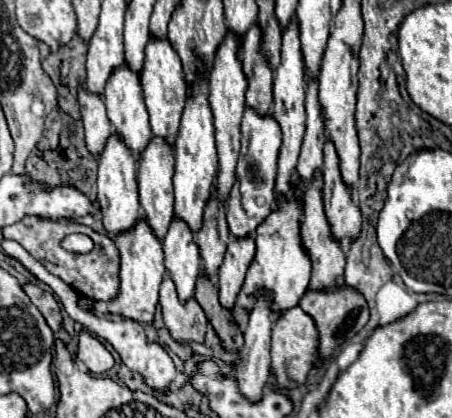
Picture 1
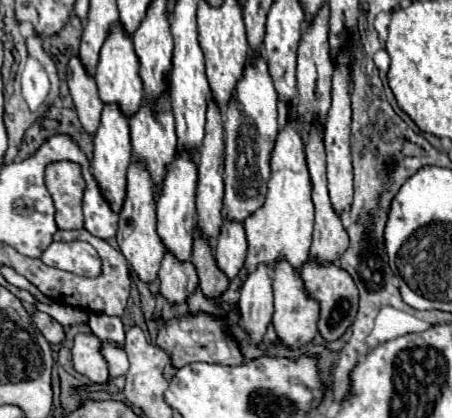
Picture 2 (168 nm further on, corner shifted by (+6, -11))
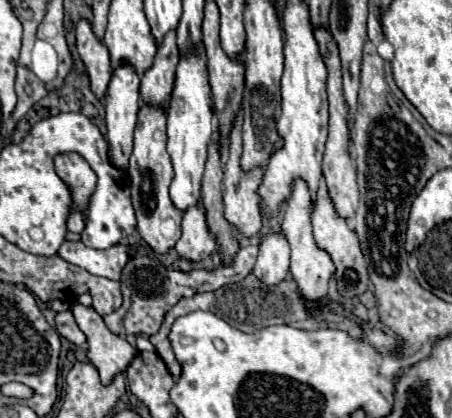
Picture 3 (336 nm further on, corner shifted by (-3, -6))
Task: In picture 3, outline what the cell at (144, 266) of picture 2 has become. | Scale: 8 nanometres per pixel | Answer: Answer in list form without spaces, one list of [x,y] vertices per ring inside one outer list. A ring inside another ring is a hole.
[[[140,104],[138,124],[134,130],[134,152],[130,156],[128,174],[132,180],[132,204],[138,218],[140,236],[152,246],[154,252],[168,252],[180,238],[182,212],[172,206],[168,188],[174,178],[172,160],[166,152],[166,108],[154,104]]]

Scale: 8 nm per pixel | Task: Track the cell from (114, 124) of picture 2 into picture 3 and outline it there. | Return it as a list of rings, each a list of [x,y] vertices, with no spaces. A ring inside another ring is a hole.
[[[122,62],[118,68],[114,68],[106,96],[104,96],[104,106],[106,106],[106,128],[108,128],[108,142],[110,142],[110,160],[114,166],[126,170],[128,158],[132,154],[132,134],[136,126],[136,114],[138,114],[138,90],[140,90],[140,76],[136,74],[134,66],[130,62]]]

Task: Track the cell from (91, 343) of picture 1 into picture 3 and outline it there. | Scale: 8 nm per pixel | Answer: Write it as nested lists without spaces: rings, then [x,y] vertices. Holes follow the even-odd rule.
[[[74,302],[70,310],[76,318],[76,324],[88,338],[88,360],[98,368],[100,380],[106,386],[116,374],[126,372],[138,350],[130,346],[126,338],[112,334],[94,308]]]

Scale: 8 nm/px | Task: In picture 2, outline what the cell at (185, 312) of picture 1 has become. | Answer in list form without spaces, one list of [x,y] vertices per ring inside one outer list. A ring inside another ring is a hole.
[[[165,253],[159,269],[159,291],[171,305],[181,305],[197,289],[197,271],[191,261],[179,263],[171,253]]]

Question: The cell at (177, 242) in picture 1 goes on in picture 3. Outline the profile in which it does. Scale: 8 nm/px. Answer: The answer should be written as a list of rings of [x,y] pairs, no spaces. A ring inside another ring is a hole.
[[[194,44],[186,54],[180,56],[174,90],[168,100],[168,154],[174,164],[174,180],[170,184],[170,196],[174,206],[184,212],[200,200],[200,182],[206,164],[206,148],[214,132],[214,110],[212,90],[208,84],[208,58],[204,44]]]

